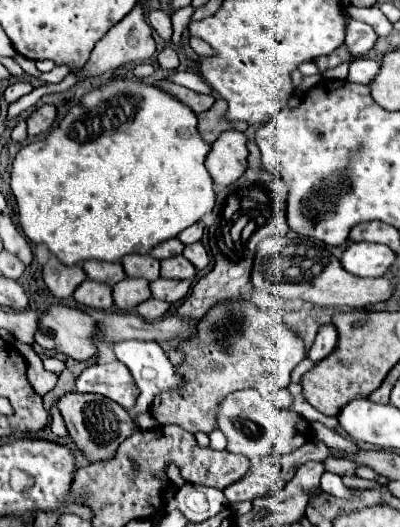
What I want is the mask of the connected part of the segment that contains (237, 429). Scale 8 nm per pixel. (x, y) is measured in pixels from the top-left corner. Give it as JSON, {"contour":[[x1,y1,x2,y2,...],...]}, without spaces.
{"contour":[[237,390,223,398,217,410,217,428,227,438,227,450,233,454,243,454,249,460,265,456,281,456,295,450,297,424,289,410,277,410,275,406,263,402,257,390]]}

